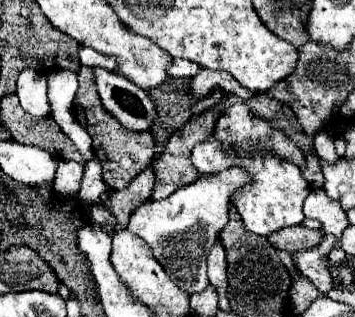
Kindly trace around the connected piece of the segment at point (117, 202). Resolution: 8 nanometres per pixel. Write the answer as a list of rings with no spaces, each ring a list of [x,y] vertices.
[[[157,156],[153,158],[151,166],[147,170],[143,170],[125,190],[111,190],[111,194],[105,198],[103,206],[115,216],[115,226],[109,232],[111,236],[119,230],[125,230],[127,220],[133,214],[133,210],[151,198],[151,190],[155,184],[155,172],[153,172],[155,160],[157,160]]]

